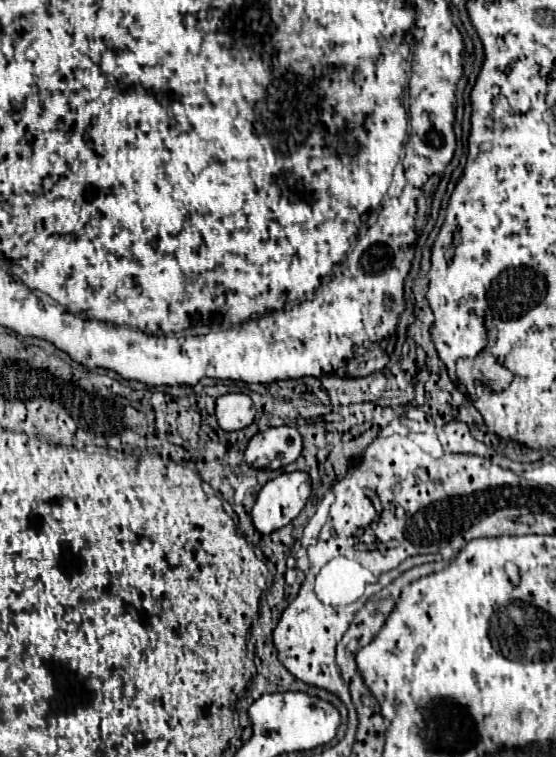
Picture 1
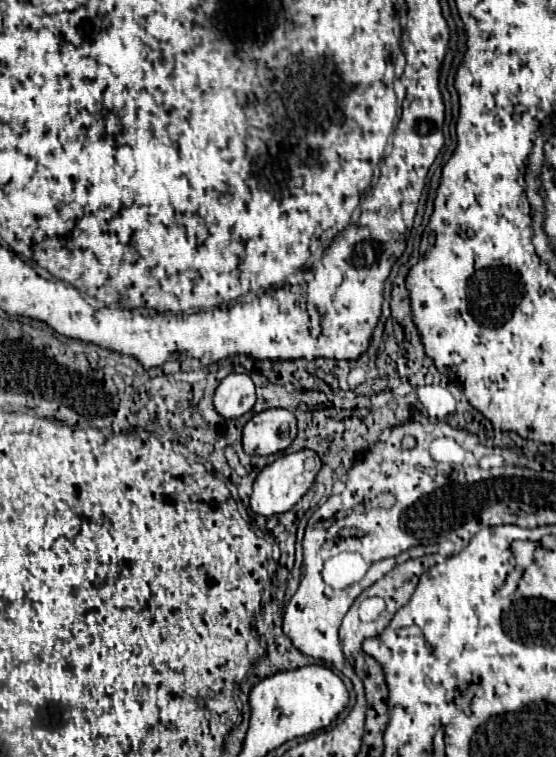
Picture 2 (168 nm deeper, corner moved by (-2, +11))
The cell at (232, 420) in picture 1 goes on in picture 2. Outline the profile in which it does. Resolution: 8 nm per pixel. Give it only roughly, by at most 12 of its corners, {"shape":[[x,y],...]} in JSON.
{"shape":[[229,374],[215,390],[215,410],[229,420],[255,404],[247,374]]}

